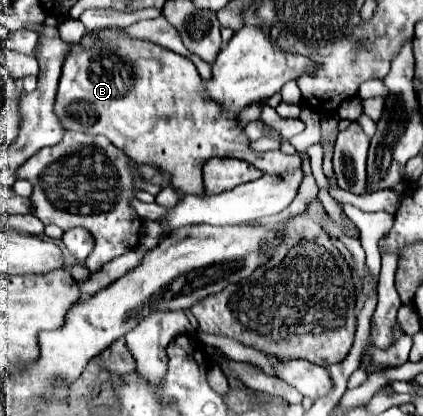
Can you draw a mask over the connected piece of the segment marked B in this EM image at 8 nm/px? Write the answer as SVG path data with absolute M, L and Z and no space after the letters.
M115 28L89 30L79 42L69 44L55 110L59 116L63 116L63 124L67 130L101 134L113 146L123 150L133 162L141 166L155 166L155 170L159 168L169 174L169 186L173 186L179 196L205 194L201 170L203 164L213 156L241 158L265 174L273 176L284 176L286 172L301 166L299 154L287 155L279 149L263 154L253 152L249 148L251 140L247 138L245 128L239 124L237 114L231 114L231 110L223 110L219 102L207 98L205 84L189 58L175 54L163 46L143 42L139 38L127 38L127 34L115 34Z

